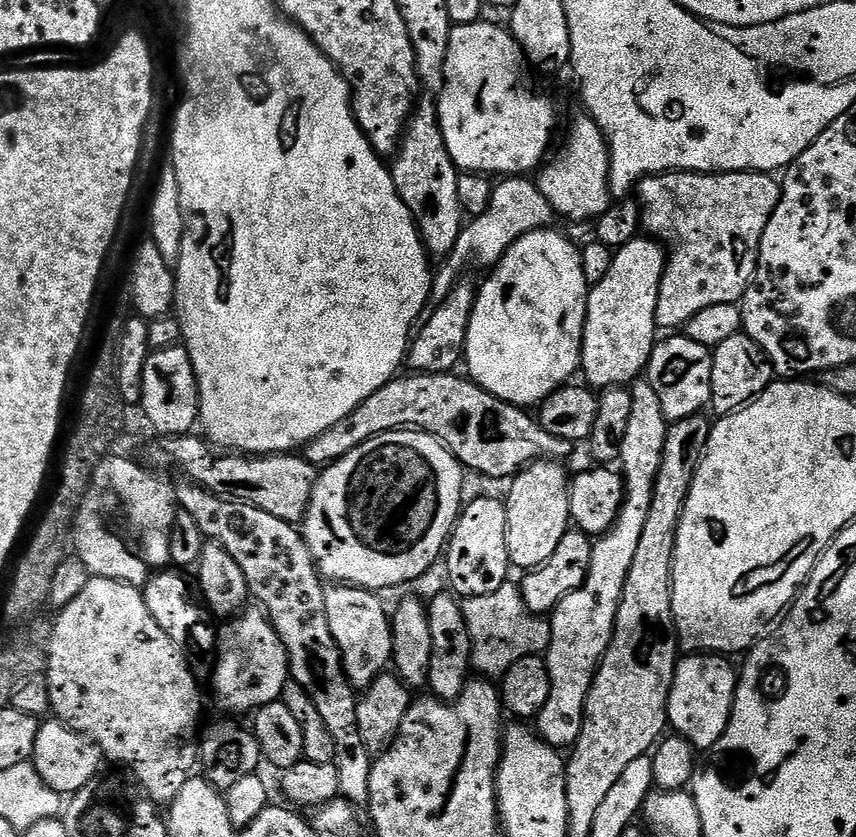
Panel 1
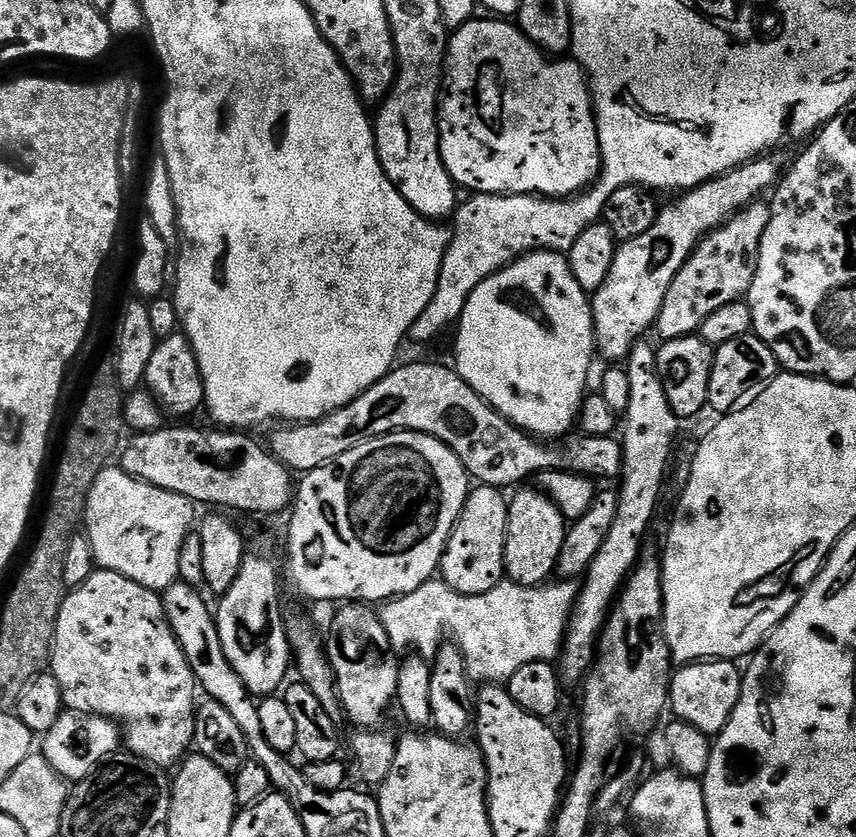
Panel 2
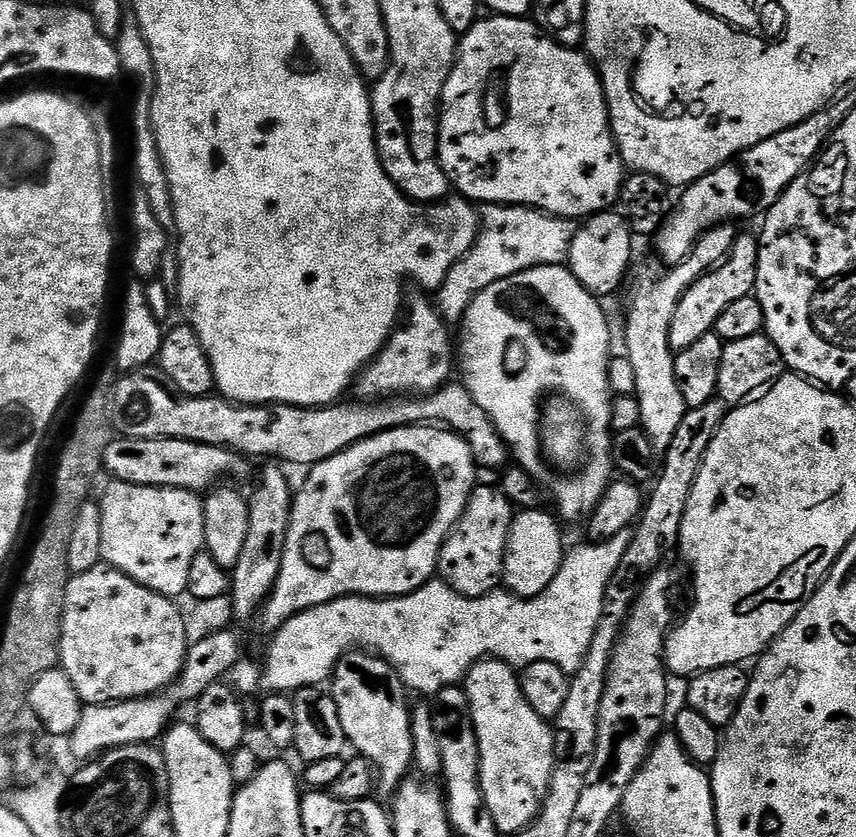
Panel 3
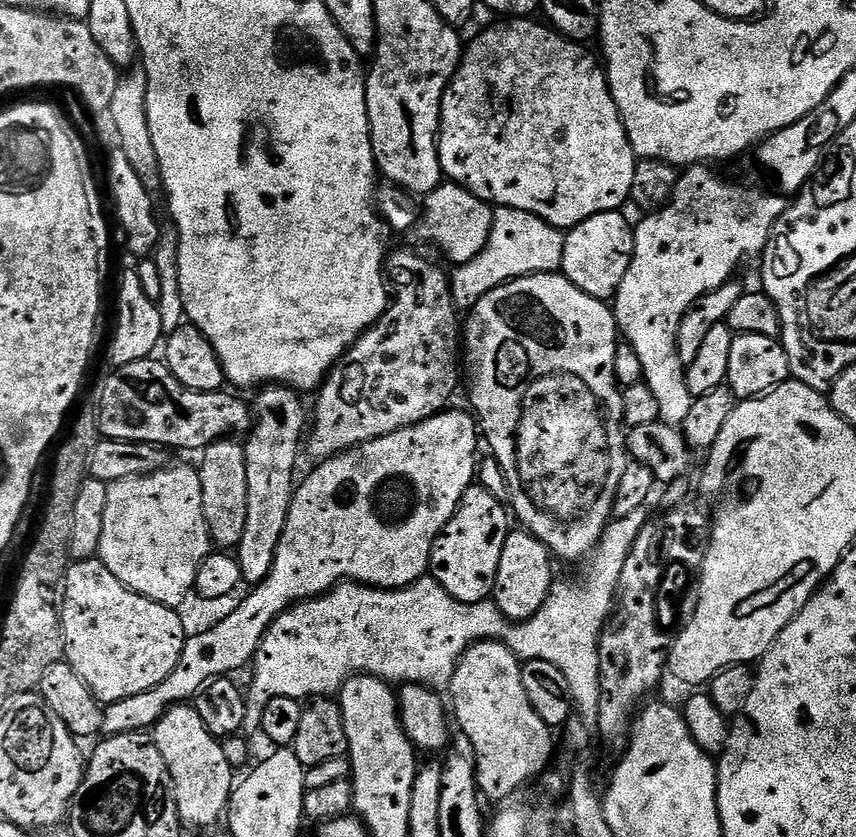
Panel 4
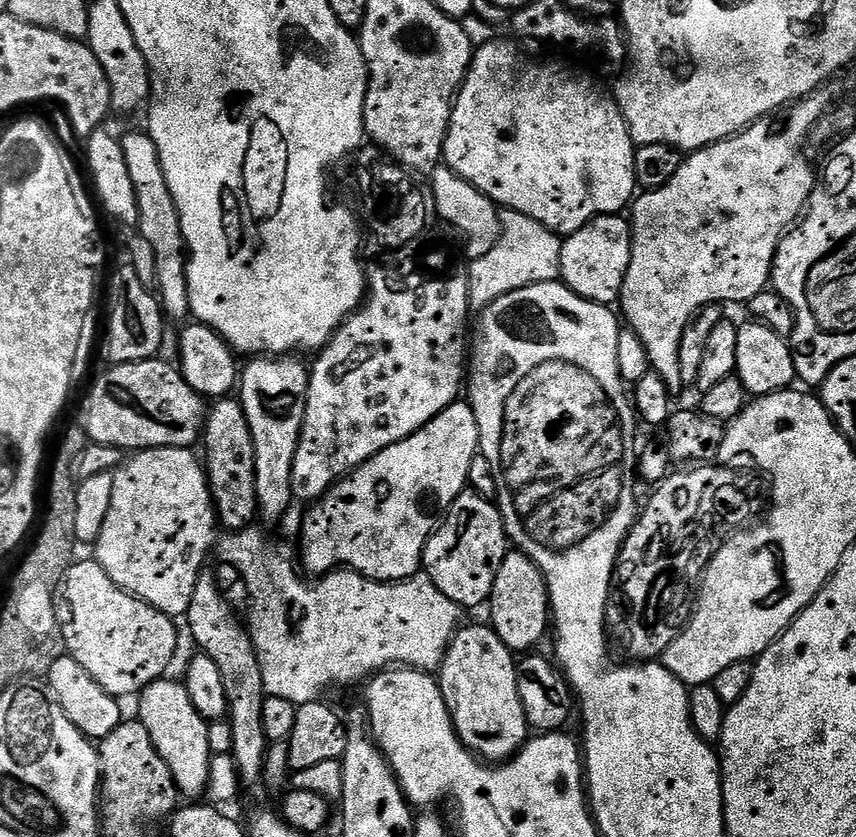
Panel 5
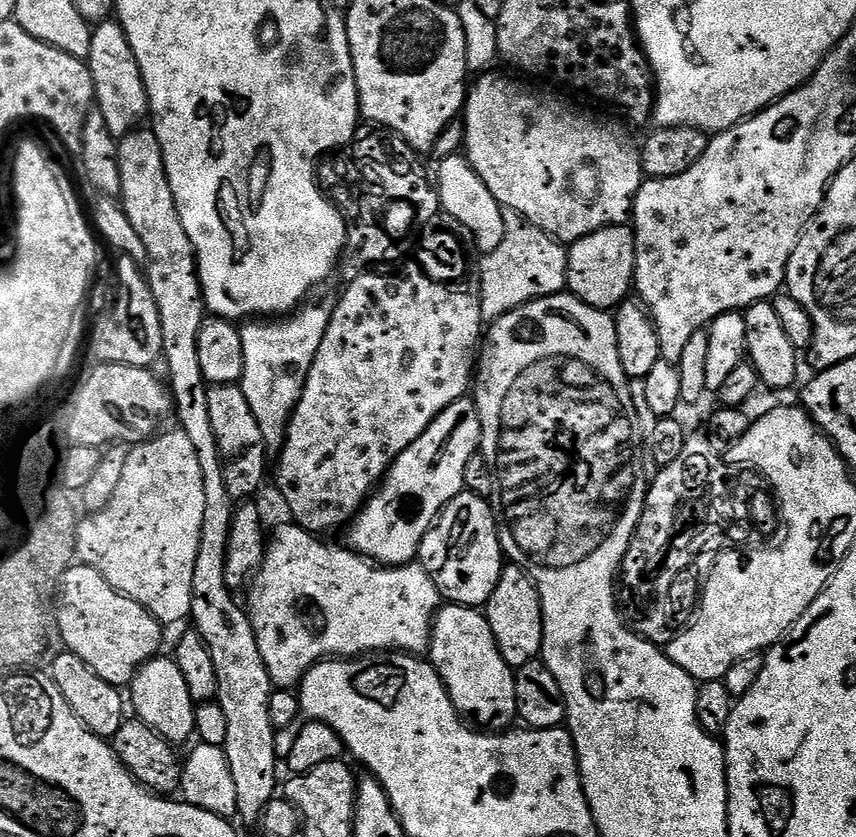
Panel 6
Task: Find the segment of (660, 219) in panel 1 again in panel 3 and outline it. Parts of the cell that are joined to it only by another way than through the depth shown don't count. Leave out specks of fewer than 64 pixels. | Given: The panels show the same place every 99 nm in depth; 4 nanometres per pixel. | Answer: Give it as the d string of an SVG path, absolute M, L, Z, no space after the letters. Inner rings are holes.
M737 235L736 241L732 244L723 263L713 268L712 271L699 276L685 290L674 310L674 318L670 318L670 346L673 353L686 350L686 346L694 346L694 342L698 342L698 338L713 331L718 322L718 314L722 314L722 310L726 310L726 306L730 306L730 302L738 302L738 298L746 298L755 293L759 257L759 239L755 235Z

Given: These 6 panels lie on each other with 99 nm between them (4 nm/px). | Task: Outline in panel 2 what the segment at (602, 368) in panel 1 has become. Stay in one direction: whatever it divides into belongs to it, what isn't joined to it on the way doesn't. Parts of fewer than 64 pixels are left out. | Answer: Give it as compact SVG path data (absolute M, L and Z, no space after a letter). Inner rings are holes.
M784 150L769 151L697 188L687 189L677 195L680 197L669 208L659 209L654 226L646 234L638 234L638 238L625 240L617 247L606 282L590 296L596 351L601 357L604 355L608 362L627 361L632 347L641 343L640 335L655 325L670 282L674 282L678 270L692 257L696 245L743 208L757 203L763 192L775 189L790 164L790 156L780 151Z

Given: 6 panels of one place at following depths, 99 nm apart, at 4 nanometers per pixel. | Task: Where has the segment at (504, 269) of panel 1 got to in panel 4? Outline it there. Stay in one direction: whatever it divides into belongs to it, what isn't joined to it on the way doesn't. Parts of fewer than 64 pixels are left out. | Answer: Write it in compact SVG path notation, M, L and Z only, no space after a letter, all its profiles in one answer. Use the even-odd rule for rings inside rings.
M547 272L546 274L534 274L533 276L523 276L517 280L510 281L509 284L500 284L494 290L490 290L490 294L486 294L479 302L470 309L466 316L466 323L462 328L462 352L466 357L466 364L468 360L468 372L466 368L466 384L468 380L468 388L472 391L472 404L476 407L474 411L475 419L478 421L479 431L488 439L488 449L494 459L498 462L498 466L502 470L502 474L508 483L508 500L510 501L510 512L513 517L516 516L521 520L523 531L529 532L534 538L538 538L552 553L557 561L560 560L580 560L591 557L592 553L596 550L596 543L602 538L604 528L607 526L608 521L613 519L612 507L616 501L618 494L618 482L622 482L622 473L626 471L626 466L630 463L628 454L628 441L626 439L626 425L624 422L624 393L619 384L616 383L616 375L614 374L614 354L616 353L616 346L618 343L618 329L616 326L615 311L605 301L596 300L590 294L586 294L582 290L578 290L578 286L574 286L570 281L555 272Z

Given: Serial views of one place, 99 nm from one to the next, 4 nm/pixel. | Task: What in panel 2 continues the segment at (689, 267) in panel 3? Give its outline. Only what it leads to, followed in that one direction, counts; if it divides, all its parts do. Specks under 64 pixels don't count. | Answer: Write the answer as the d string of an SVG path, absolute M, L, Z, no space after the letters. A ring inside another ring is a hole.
M647 342L634 345L626 361L626 371L630 378L630 406L622 416L624 471L618 481L618 514L614 516L614 526L610 528L606 542L602 542L602 550L598 550L594 562L583 577L584 585L579 585L576 605L568 619L564 646L558 657L561 677L567 683L569 680L577 685L592 671L610 609L619 597L629 572L635 568L637 560L645 551L644 539L652 528L652 519L660 504L660 491L664 488L664 475L668 472L668 459L672 456L676 431L681 424L670 402L666 402L666 390L660 381L656 348L653 345L650 346Z

